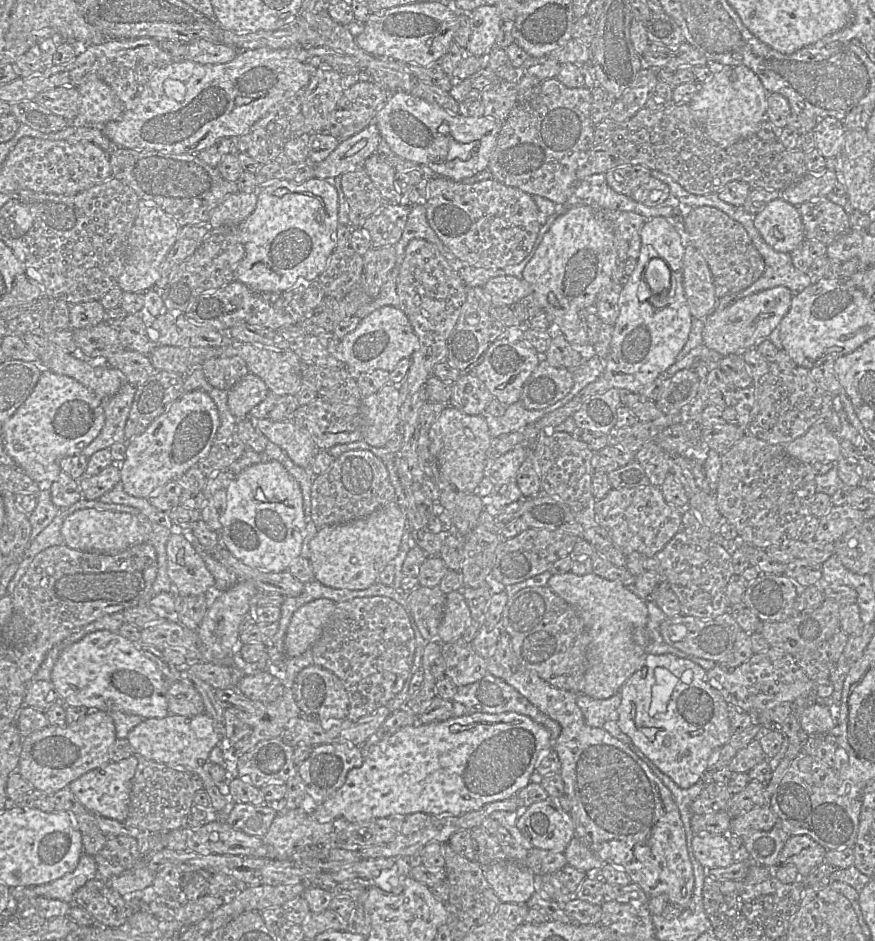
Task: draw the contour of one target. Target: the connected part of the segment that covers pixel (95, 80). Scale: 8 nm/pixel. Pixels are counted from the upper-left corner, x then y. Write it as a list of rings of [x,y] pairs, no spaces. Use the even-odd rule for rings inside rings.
[[[89,75],[77,87],[80,124],[102,126],[118,120],[125,109],[114,90],[96,75]]]

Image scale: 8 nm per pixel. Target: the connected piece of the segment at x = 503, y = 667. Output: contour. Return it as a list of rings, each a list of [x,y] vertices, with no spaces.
[[[502,631],[487,662],[489,674],[511,685],[561,726],[561,733],[553,749],[561,762],[559,774],[564,782],[564,795],[570,802],[570,816],[575,825],[576,837],[603,863],[624,870],[631,882],[637,884],[648,897],[663,894],[669,903],[686,909],[693,894],[694,875],[683,823],[670,790],[625,743],[611,736],[604,728],[590,727],[585,723],[577,705],[577,694],[550,685],[536,672],[522,665],[513,651],[510,636],[505,631]]]

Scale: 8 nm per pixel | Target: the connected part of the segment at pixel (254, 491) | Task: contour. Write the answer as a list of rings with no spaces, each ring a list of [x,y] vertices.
[[[264,457],[260,463],[244,469],[227,488],[227,502],[221,517],[222,529],[219,531],[221,544],[241,563],[263,572],[280,573],[300,556],[306,535],[303,495],[297,480],[277,460]]]

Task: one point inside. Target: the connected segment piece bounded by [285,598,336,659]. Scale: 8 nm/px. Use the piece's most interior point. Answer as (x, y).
(306, 624)

